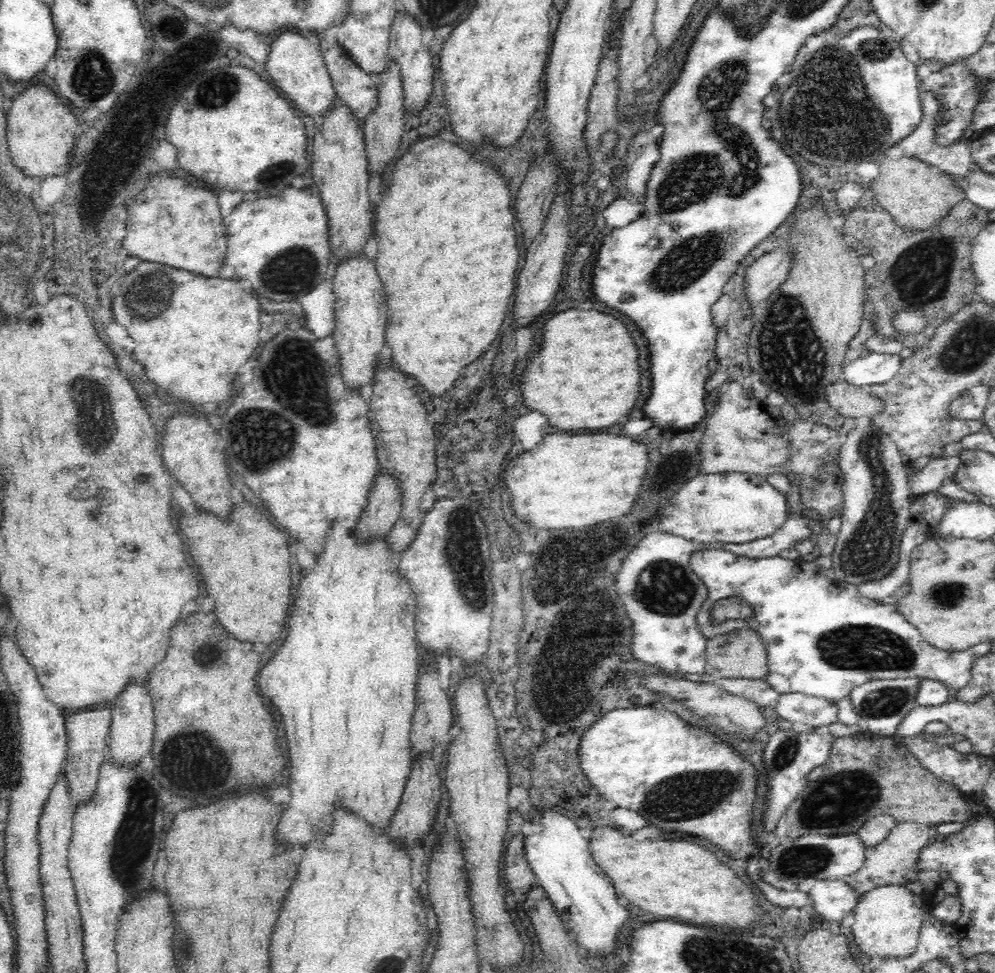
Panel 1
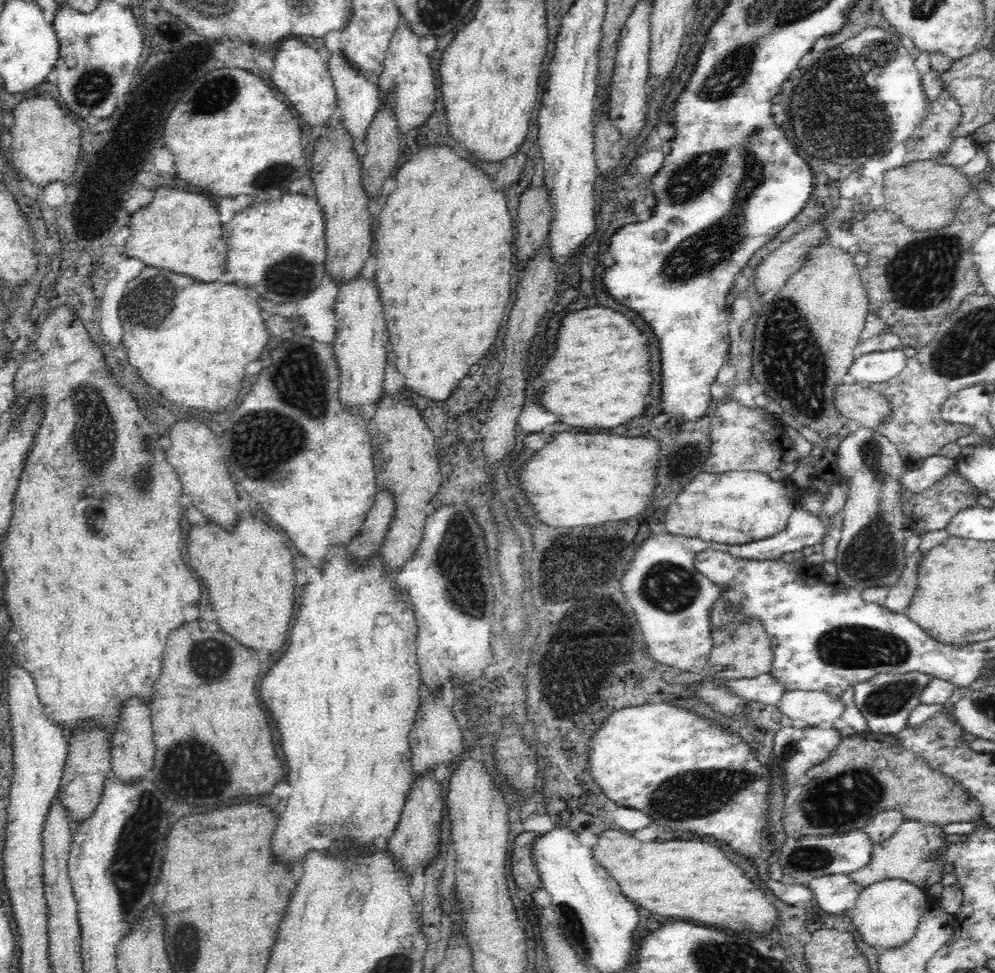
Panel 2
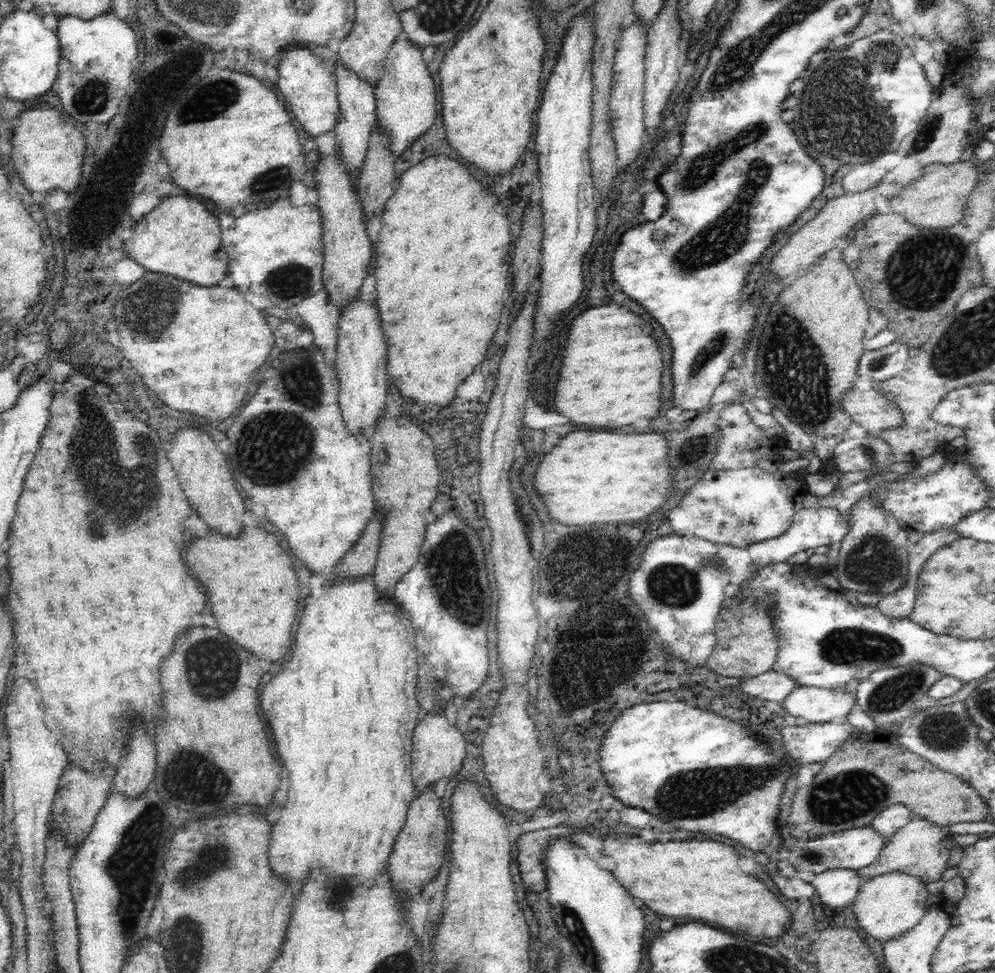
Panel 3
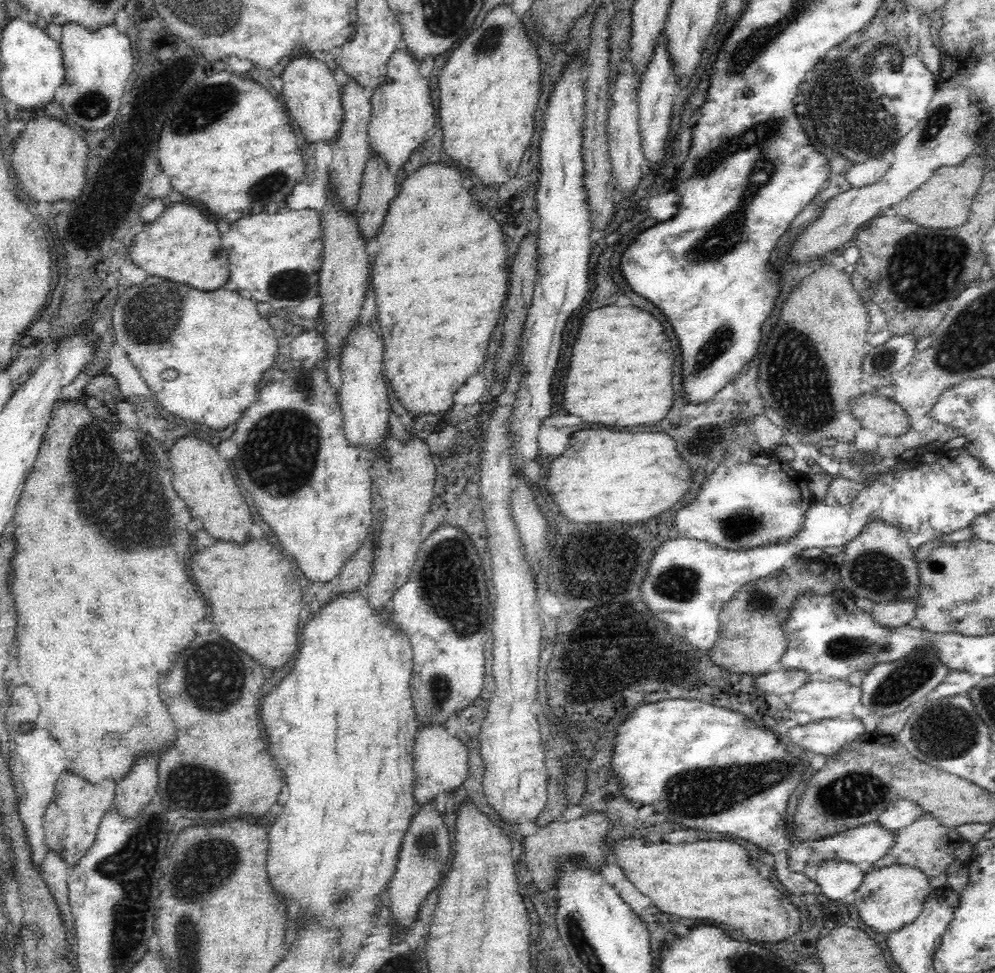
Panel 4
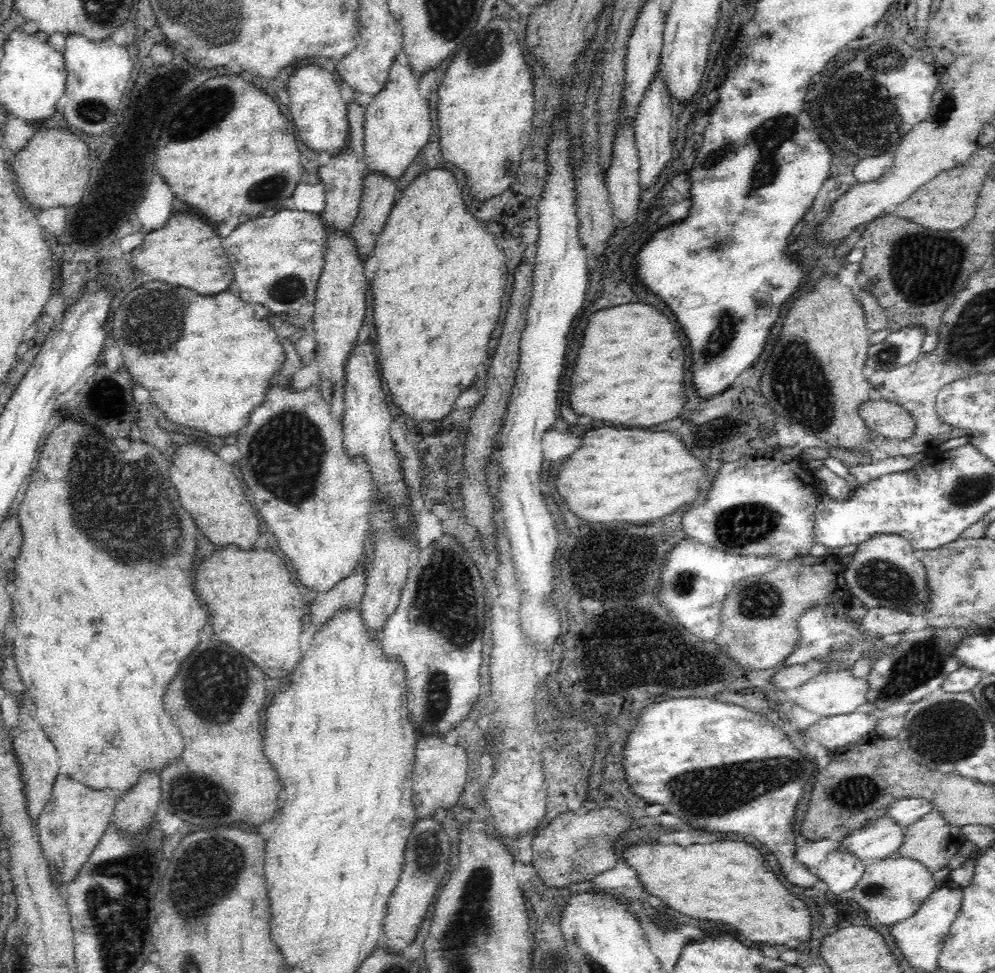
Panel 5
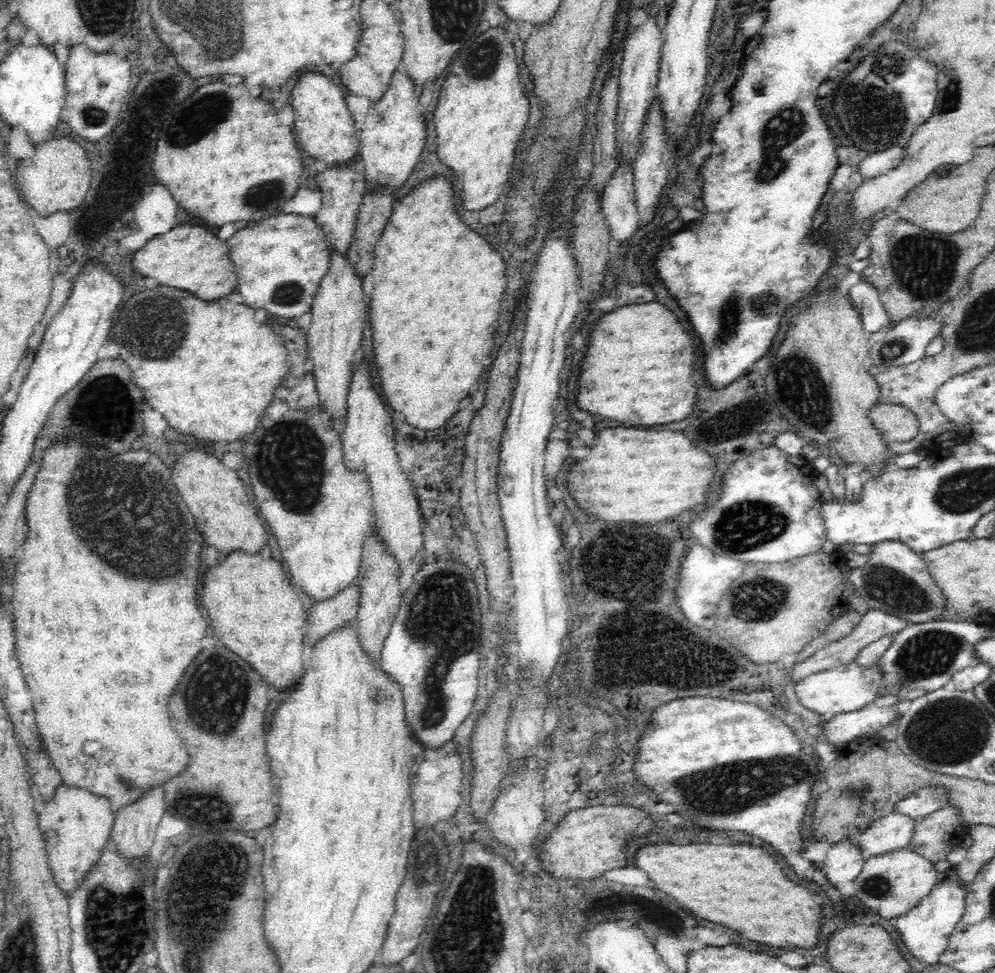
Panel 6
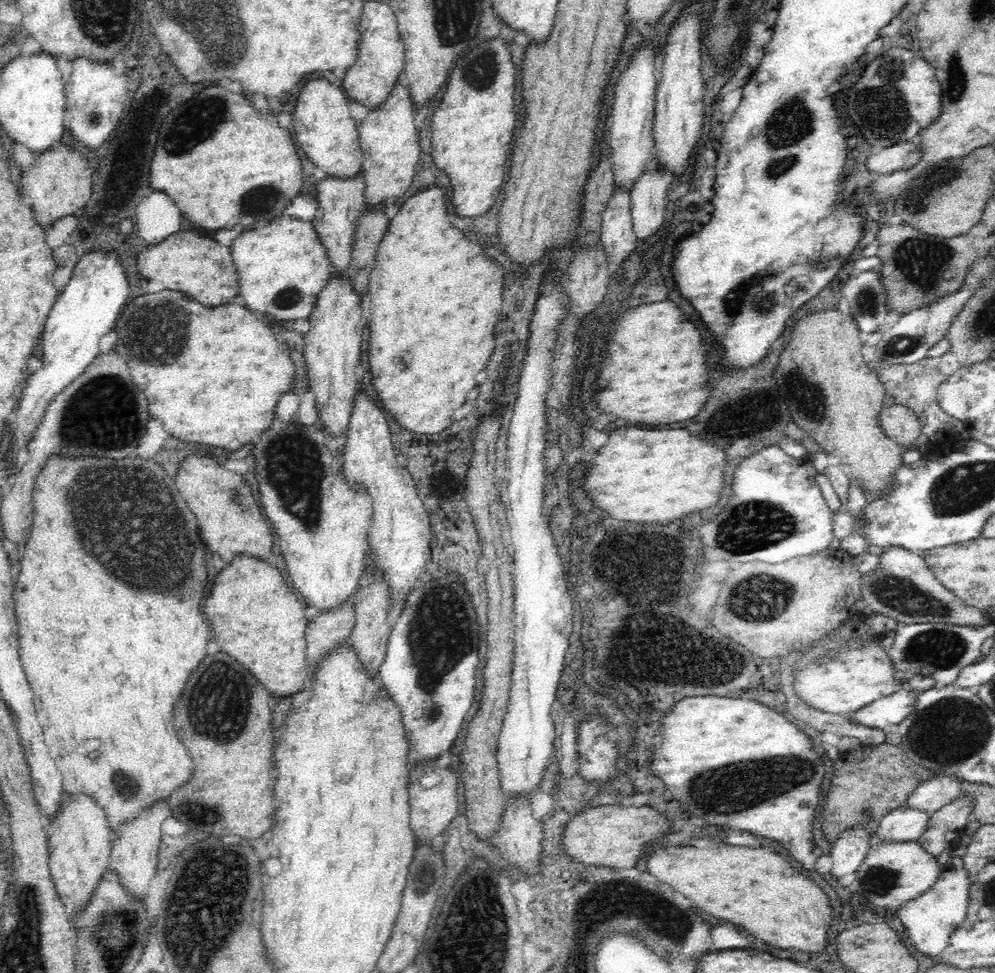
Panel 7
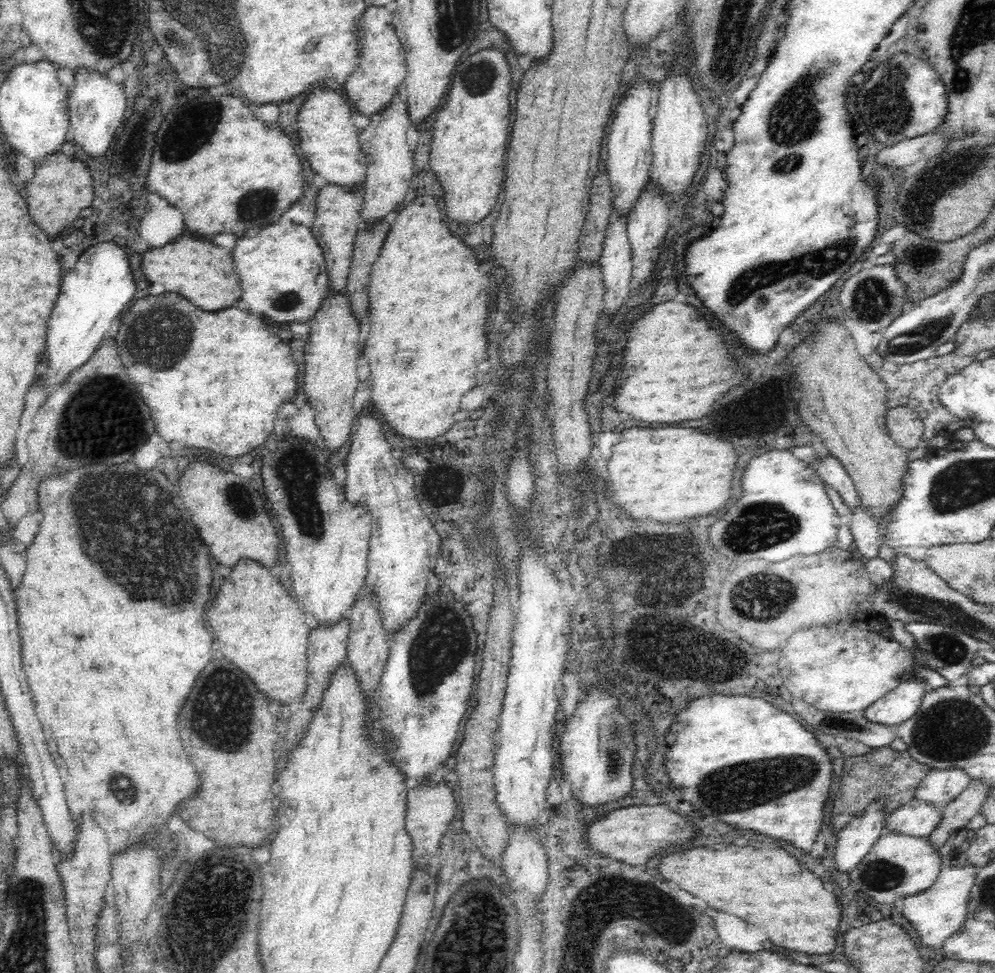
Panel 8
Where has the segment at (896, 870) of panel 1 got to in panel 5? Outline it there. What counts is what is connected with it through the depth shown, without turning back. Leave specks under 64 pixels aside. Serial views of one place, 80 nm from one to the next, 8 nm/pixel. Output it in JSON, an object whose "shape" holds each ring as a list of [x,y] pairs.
{"shape":[[[934,810],[907,827],[904,844],[899,848],[897,854],[918,859],[934,873],[948,866],[949,861],[958,853],[958,849],[966,840],[966,835],[962,833],[961,827],[948,823],[944,813]]]}

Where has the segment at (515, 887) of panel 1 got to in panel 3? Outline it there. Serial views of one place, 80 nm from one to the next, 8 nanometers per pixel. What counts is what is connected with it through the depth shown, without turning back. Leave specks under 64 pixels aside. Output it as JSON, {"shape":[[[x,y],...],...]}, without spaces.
{"shape":[[[552,826],[525,832],[520,835],[517,842],[518,871],[520,878],[527,890],[532,893],[544,892],[547,890],[548,877],[546,877],[546,850],[548,846],[558,840],[565,838],[567,842],[579,846],[580,842],[575,841],[578,834],[590,832],[592,826]]]}

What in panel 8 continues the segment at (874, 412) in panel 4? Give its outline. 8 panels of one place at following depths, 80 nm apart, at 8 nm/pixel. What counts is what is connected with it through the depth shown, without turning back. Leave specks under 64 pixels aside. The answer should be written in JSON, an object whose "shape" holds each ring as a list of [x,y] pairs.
{"shape":[[[904,406],[888,409],[886,426],[892,441],[908,451],[923,445],[924,422],[915,411]]]}

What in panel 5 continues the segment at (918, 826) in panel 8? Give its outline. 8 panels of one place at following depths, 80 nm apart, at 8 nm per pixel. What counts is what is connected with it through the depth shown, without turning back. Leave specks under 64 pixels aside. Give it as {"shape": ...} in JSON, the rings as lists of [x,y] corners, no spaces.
{"shape":[[[886,815],[854,830],[838,842],[836,849],[848,849],[862,860],[886,858],[897,853],[904,844],[907,826]]]}

